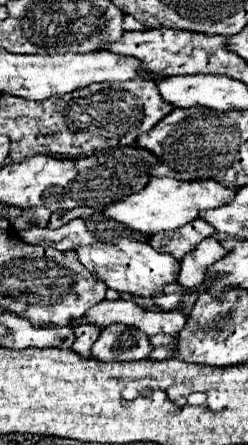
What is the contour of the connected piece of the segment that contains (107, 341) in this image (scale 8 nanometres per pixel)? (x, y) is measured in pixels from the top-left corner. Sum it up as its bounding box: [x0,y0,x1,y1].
[91,324,153,360]

